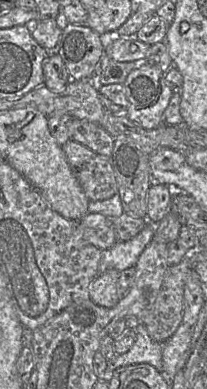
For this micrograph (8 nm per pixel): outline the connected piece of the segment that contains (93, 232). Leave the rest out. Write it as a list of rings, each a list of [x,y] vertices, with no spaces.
[[[87,213],[79,222],[84,239],[98,249],[109,249],[118,242],[111,218],[100,213]]]

